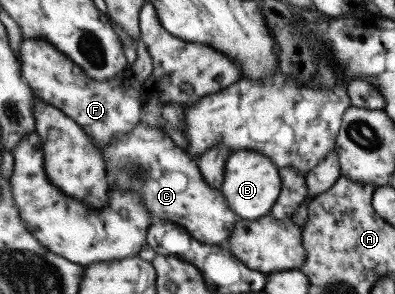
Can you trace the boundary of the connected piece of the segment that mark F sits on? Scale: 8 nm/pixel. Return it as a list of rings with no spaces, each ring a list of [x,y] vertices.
[[[23,39],[18,53],[20,77],[47,104],[58,108],[65,116],[75,121],[87,134],[95,147],[107,148],[107,144],[125,136],[139,121],[141,90],[135,90],[129,78],[99,82],[89,78],[81,68],[71,62],[62,52],[43,39]]]

